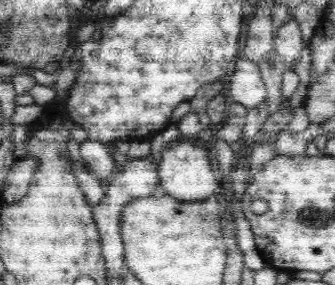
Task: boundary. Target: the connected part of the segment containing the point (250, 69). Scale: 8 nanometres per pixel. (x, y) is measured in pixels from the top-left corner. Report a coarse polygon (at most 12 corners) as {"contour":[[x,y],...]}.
{"contour":[[240,55],[225,94],[247,109],[268,94],[257,64]]}

